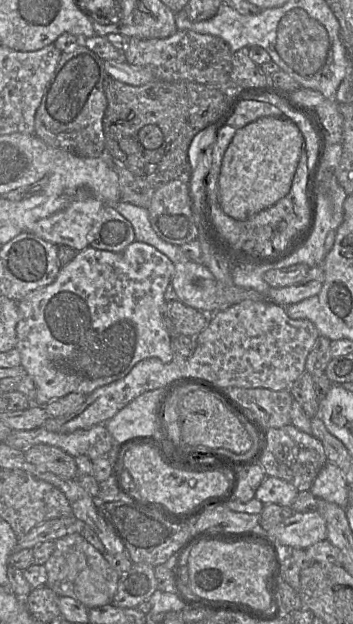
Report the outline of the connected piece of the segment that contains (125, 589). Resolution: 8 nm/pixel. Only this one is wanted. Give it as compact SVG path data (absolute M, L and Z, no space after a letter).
M133 563L129 571L120 574L112 604L120 608L137 608L149 601L157 589L154 567L147 563Z

